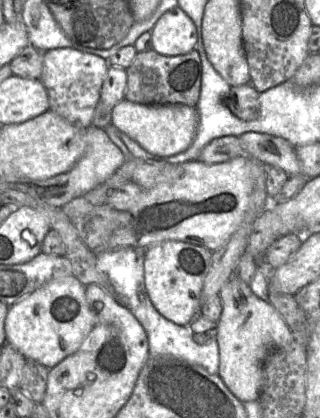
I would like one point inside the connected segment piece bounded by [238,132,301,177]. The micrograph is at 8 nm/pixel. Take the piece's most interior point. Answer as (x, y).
(268, 149)

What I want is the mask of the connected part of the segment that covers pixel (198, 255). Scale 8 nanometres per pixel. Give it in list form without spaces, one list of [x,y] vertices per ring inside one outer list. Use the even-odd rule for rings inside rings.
[[[168,240],[149,246],[144,255],[144,283],[155,309],[167,320],[189,326],[198,315],[200,294],[209,271],[212,251],[201,245]]]

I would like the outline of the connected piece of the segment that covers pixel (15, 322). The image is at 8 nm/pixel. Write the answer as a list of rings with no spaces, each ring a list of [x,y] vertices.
[[[75,276],[51,281],[8,308],[4,322],[6,343],[27,360],[51,369],[67,356],[84,349],[89,332],[97,325],[97,315],[86,299],[86,286]]]

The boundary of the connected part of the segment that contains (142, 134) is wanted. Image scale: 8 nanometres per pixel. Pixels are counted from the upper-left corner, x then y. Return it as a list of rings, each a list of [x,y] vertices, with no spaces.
[[[123,99],[112,109],[112,124],[147,152],[170,157],[184,152],[192,144],[198,128],[198,113],[195,107],[183,104],[144,105]]]

